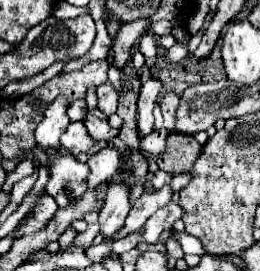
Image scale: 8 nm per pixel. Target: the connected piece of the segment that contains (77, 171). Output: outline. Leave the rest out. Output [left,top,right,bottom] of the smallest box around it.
[46,152,88,206]

